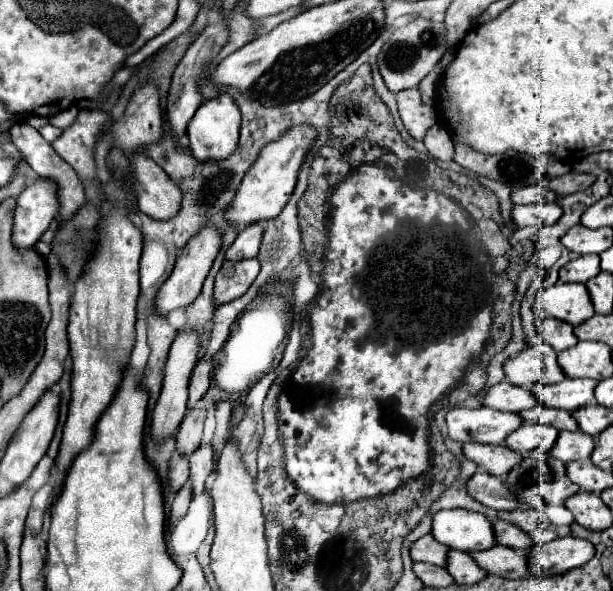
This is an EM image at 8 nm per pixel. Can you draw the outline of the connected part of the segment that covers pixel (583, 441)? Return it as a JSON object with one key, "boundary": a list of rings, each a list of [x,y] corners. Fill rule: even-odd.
{"boundary":[[[576,430],[576,432],[560,432],[554,448],[548,452],[550,458],[556,458],[564,464],[572,460],[584,460],[594,450],[594,438]]]}

